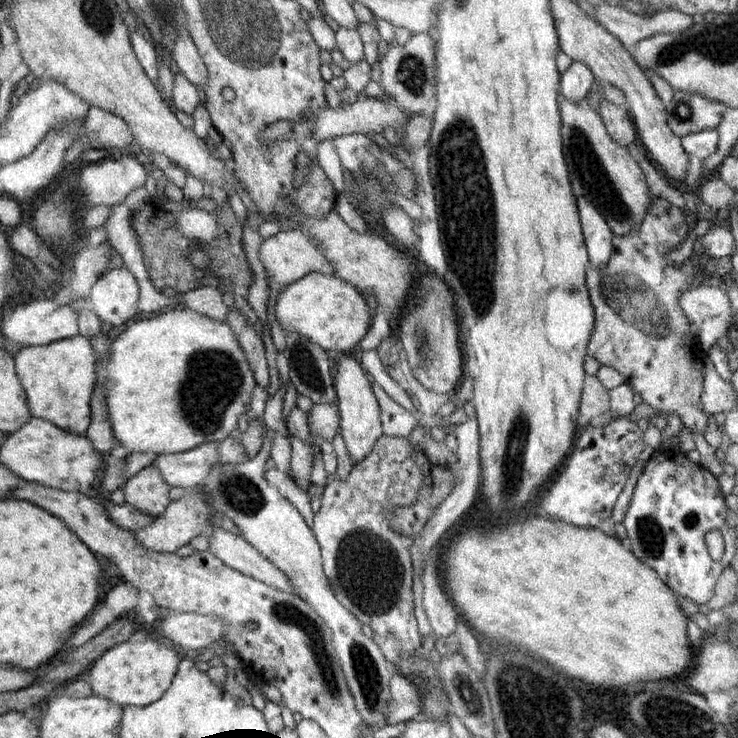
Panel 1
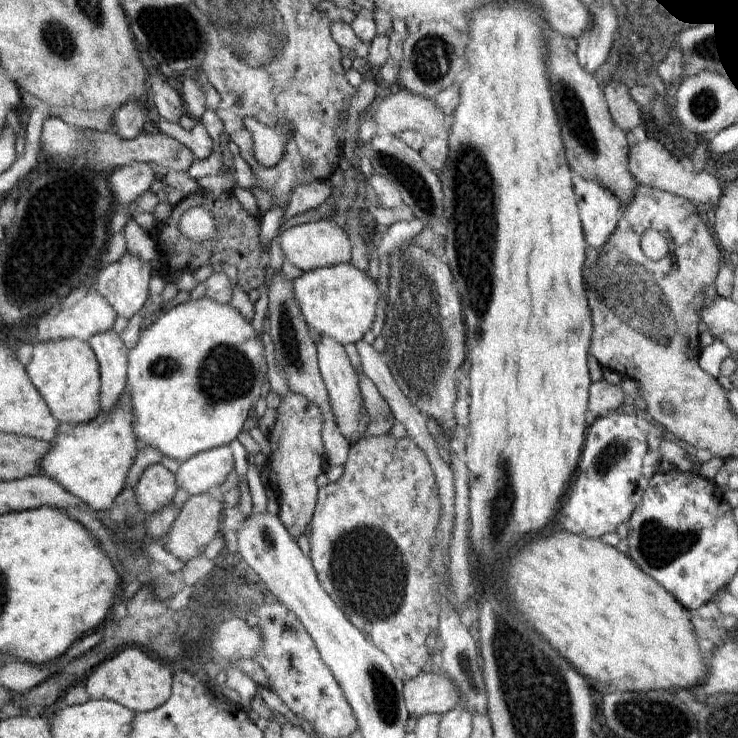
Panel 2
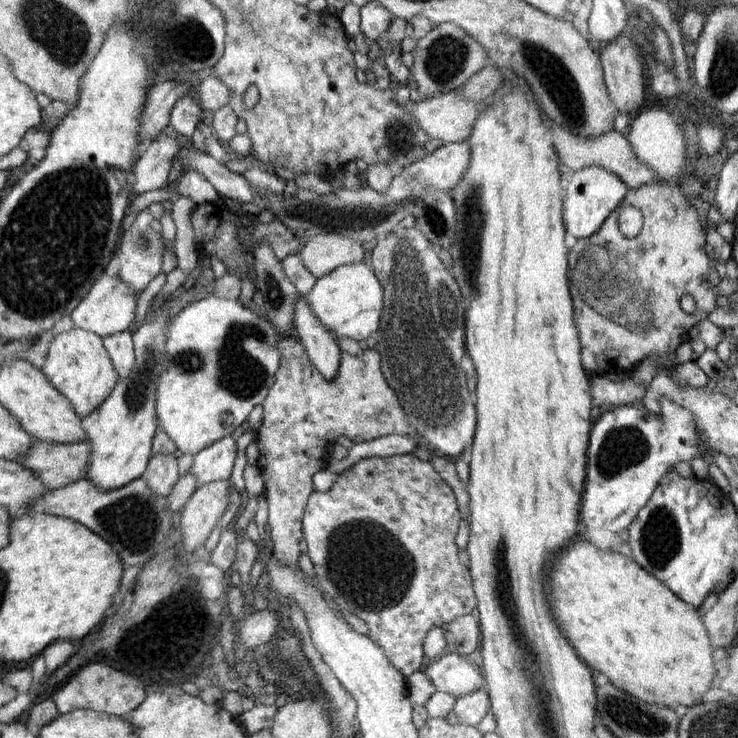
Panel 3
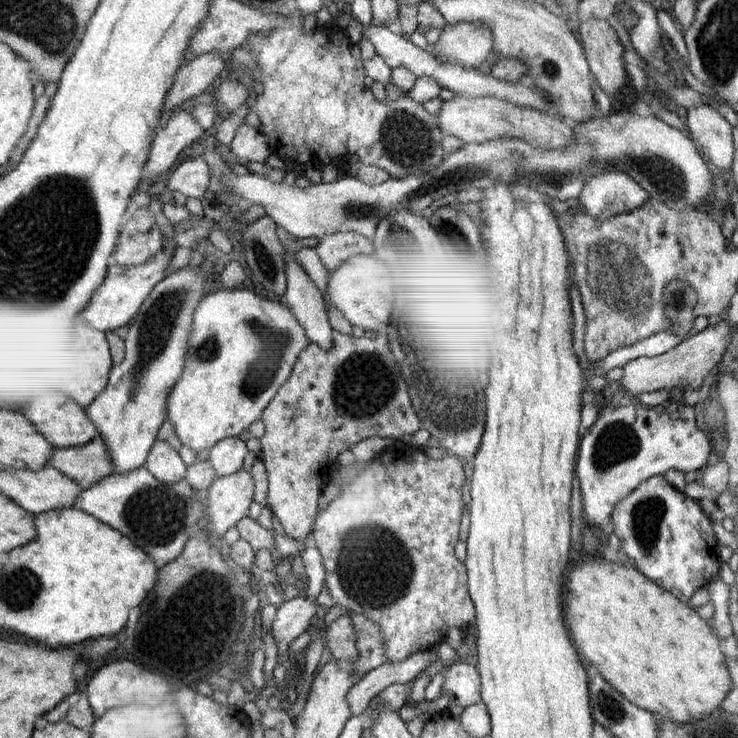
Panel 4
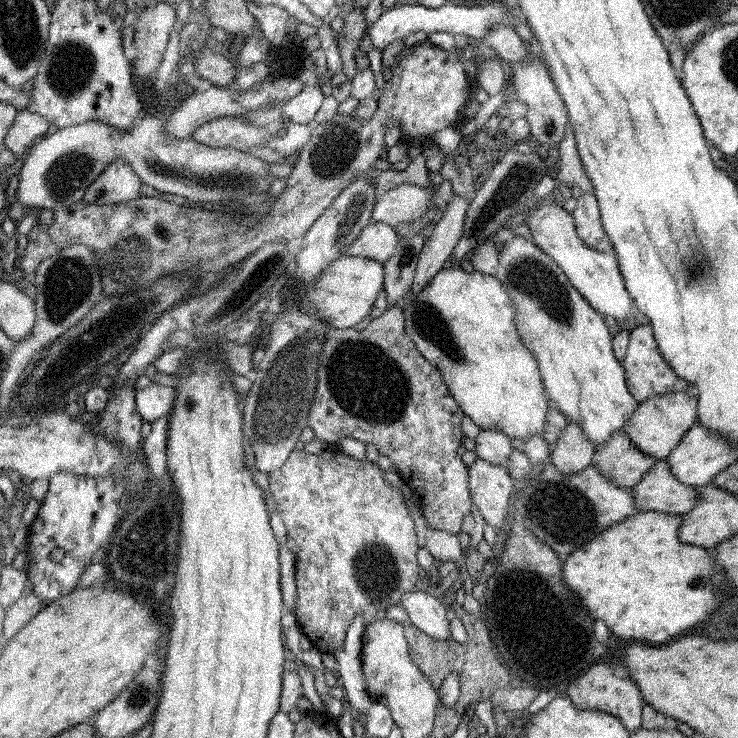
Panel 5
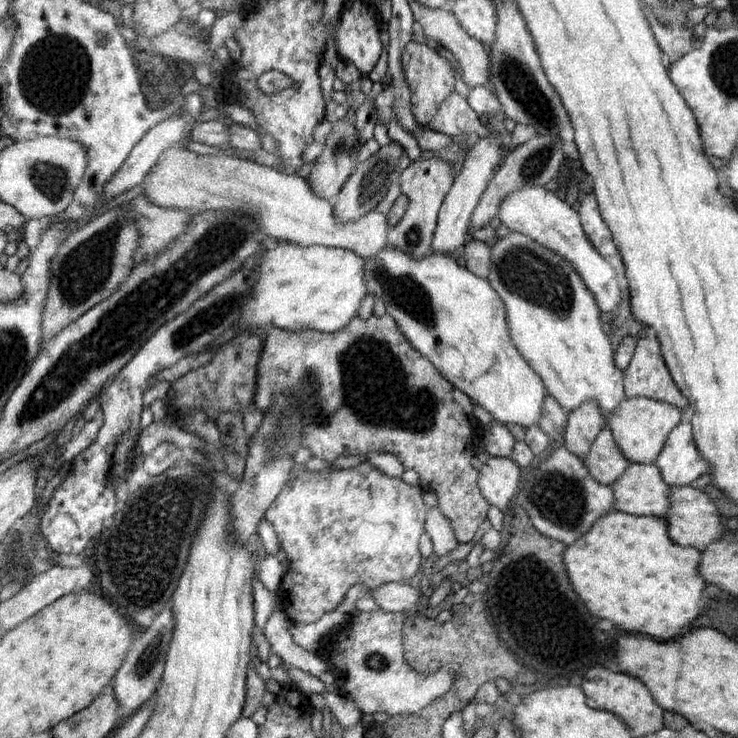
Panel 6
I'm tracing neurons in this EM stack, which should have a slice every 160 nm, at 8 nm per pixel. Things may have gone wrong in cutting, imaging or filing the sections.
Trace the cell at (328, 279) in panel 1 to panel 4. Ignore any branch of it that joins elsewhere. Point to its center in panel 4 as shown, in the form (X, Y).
(362, 288)

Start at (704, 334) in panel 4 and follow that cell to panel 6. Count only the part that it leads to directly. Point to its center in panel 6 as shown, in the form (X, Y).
(2, 286)

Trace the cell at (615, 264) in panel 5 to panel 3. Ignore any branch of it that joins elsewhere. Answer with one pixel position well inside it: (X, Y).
(111, 307)

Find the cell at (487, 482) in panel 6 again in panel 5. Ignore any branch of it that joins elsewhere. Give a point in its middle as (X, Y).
(489, 486)

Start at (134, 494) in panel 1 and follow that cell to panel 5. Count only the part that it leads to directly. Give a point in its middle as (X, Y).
(572, 454)

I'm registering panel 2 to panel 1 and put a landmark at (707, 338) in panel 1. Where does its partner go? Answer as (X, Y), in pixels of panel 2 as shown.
(709, 339)

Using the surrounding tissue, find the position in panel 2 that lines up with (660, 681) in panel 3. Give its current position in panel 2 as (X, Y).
(663, 677)

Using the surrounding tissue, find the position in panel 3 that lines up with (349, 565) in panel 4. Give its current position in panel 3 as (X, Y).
(343, 562)

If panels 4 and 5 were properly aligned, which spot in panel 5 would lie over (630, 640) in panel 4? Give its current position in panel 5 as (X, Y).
(99, 646)

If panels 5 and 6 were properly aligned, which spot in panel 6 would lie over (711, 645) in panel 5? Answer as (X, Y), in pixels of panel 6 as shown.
(732, 644)

